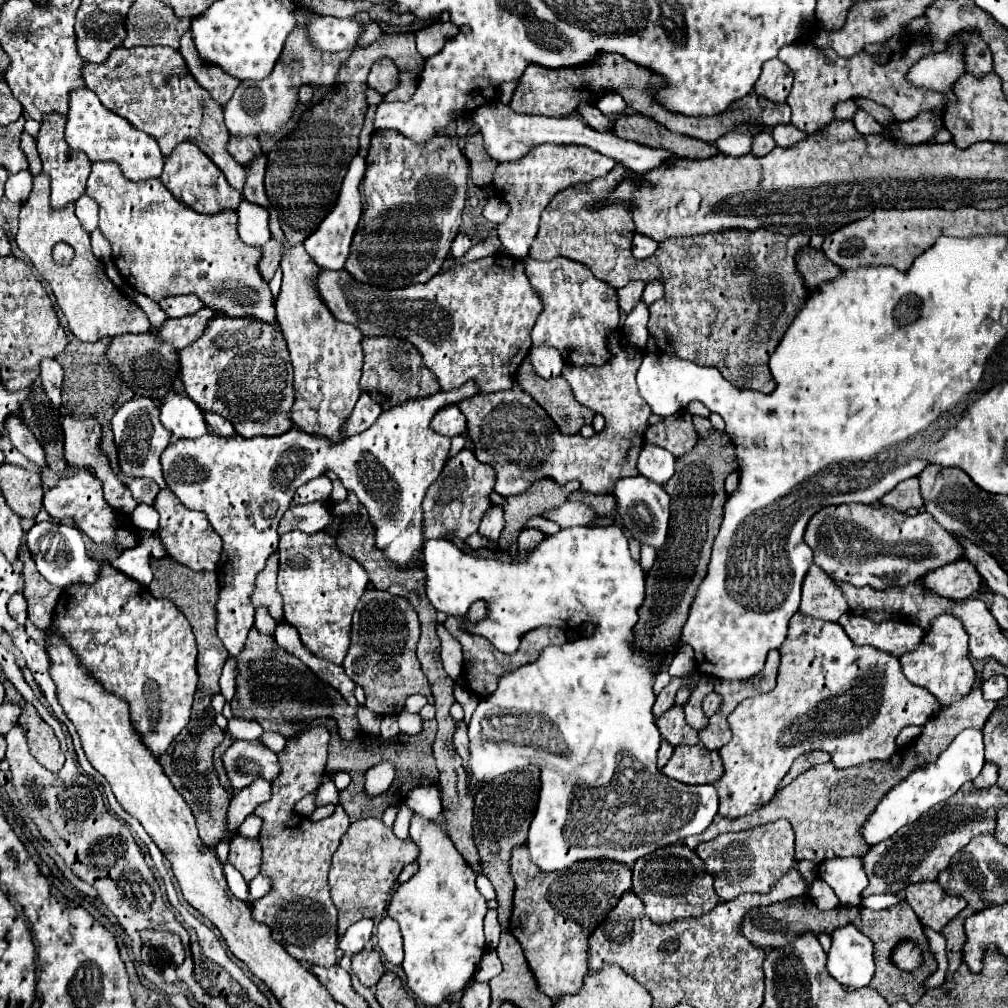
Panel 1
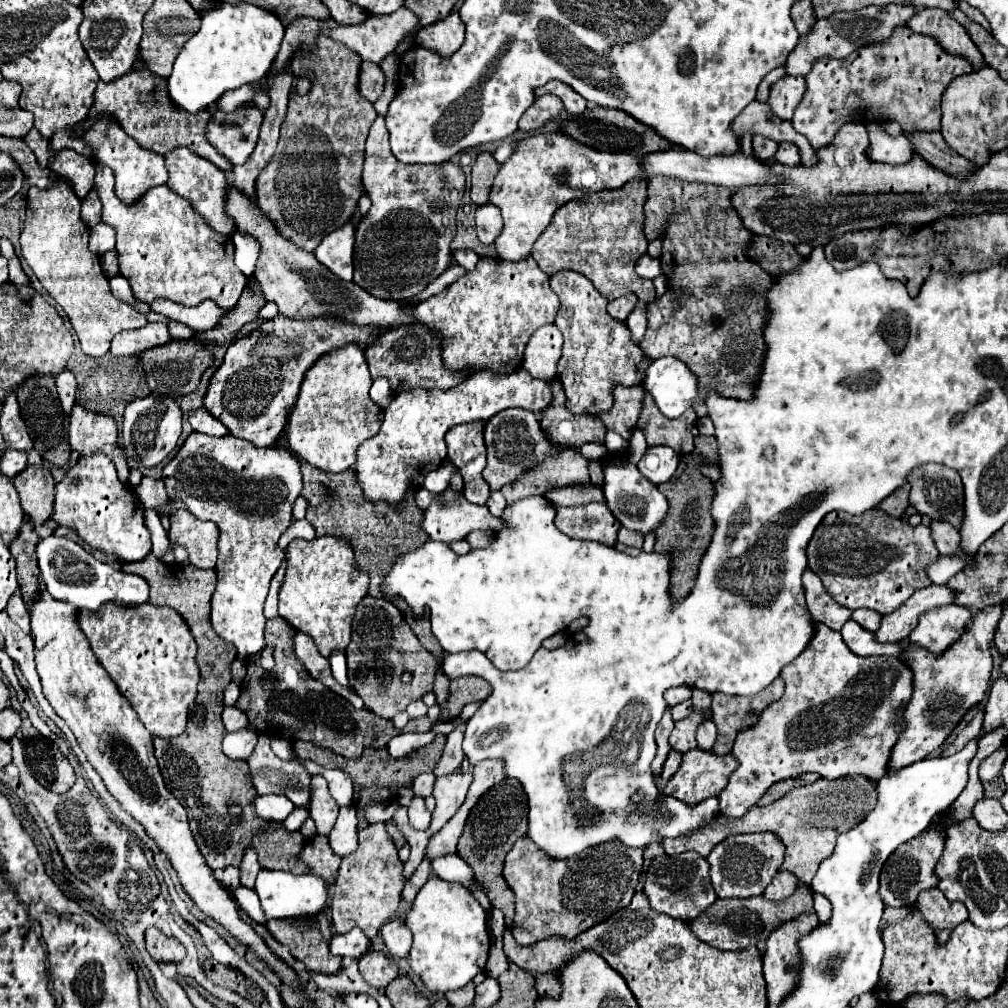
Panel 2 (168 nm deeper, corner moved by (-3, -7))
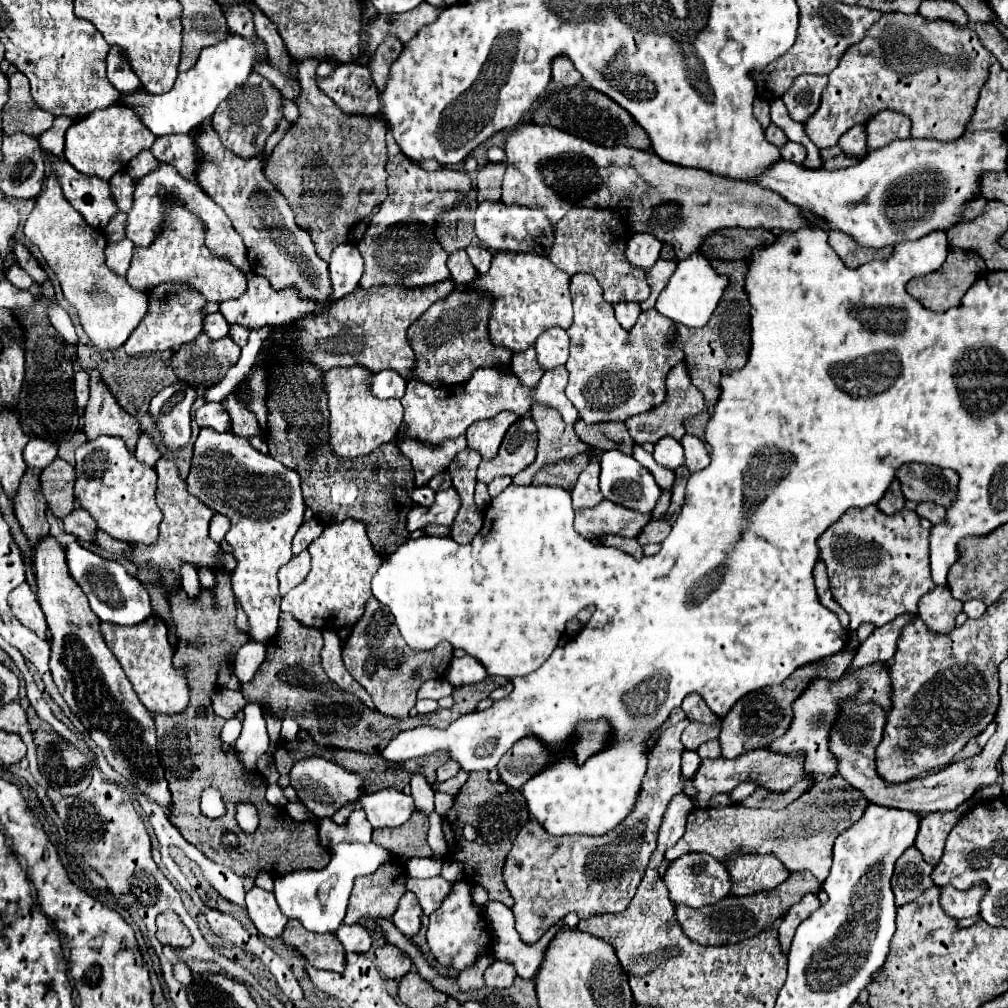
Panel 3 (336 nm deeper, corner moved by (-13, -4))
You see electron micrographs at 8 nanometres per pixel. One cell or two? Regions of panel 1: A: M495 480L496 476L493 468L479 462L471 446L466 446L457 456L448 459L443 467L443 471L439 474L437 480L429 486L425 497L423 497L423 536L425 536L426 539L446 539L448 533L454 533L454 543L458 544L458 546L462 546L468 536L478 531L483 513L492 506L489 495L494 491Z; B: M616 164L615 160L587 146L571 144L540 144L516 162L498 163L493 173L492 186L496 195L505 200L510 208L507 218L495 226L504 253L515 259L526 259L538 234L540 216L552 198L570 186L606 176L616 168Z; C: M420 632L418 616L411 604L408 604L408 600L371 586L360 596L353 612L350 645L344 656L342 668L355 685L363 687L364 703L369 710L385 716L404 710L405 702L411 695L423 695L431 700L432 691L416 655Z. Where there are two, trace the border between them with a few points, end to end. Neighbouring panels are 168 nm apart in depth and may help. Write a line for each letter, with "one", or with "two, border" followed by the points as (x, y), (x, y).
A: one
B: one
C: one

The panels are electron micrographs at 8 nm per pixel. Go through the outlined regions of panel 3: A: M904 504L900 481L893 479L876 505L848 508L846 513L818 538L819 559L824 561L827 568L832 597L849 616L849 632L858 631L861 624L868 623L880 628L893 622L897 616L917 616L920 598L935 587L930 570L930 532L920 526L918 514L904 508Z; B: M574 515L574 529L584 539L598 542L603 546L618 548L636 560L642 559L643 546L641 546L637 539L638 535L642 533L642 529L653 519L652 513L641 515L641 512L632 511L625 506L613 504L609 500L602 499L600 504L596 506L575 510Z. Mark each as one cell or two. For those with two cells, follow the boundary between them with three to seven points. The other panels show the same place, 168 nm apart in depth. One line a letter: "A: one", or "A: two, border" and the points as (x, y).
A: two, border (876, 505), (887, 514), (892, 514), (904, 508)
B: two, border (636, 539), (634, 537), (626, 538), (620, 535), (603, 534), (597, 539), (598, 541)

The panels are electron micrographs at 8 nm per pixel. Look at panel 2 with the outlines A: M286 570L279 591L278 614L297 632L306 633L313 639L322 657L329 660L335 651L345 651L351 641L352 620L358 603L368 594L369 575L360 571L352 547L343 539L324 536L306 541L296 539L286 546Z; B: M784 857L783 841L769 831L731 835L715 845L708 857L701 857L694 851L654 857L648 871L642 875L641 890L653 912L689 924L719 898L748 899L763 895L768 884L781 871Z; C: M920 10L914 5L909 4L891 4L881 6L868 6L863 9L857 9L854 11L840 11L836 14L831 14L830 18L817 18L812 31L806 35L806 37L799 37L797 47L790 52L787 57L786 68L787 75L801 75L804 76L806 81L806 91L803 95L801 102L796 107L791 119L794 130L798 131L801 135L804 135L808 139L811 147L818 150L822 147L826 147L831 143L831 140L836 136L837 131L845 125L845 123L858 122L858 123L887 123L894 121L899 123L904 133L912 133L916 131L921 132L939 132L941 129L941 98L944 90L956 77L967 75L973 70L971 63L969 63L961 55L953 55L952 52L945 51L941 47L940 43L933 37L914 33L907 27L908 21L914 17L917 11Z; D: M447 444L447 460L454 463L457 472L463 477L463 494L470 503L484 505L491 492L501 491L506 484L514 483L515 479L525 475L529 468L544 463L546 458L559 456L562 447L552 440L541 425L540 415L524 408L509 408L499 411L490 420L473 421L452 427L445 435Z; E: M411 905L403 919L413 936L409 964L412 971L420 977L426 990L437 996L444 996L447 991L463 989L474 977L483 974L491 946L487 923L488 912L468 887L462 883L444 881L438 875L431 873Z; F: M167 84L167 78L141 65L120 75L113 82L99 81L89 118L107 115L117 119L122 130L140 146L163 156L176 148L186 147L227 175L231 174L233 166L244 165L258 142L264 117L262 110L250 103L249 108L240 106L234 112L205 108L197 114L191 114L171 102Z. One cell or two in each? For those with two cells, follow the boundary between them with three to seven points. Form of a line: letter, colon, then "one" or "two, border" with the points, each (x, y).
A: one
B: two, border (705, 857), (708, 864), (710, 883), (718, 898)
C: two, border (906, 26), (898, 26), (887, 39), (860, 46), (843, 58), (822, 56), (805, 76)
D: two, border (483, 422), (482, 436), (486, 461), (481, 474), (491, 491)
E: one
F: two, border (213, 109), (210, 120), (206, 124), (205, 135), (207, 140), (227, 158), (232, 166)

